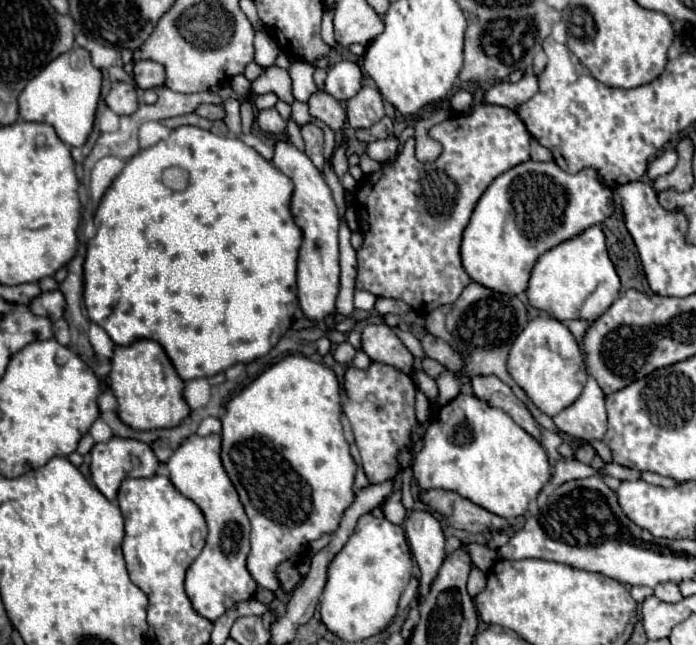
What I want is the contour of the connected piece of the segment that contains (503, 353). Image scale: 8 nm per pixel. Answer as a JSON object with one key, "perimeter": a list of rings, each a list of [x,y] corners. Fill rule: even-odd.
{"perimeter":[[[470,282],[464,292],[460,294],[460,298],[454,304],[448,306],[440,306],[436,310],[432,310],[426,318],[426,330],[438,338],[442,338],[444,342],[448,342],[456,352],[462,354],[464,358],[464,368],[460,372],[452,372],[452,370],[444,370],[440,374],[440,378],[436,378],[436,386],[438,386],[438,396],[434,402],[430,402],[430,414],[436,414],[438,408],[446,406],[448,402],[452,402],[452,398],[456,398],[460,394],[462,384],[470,382],[470,378],[474,376],[496,376],[502,382],[506,382],[514,394],[528,406],[528,410],[532,412],[534,420],[544,426],[546,430],[556,432],[556,426],[552,422],[550,416],[546,416],[544,412],[540,412],[526,396],[526,392],[516,386],[516,382],[512,380],[512,376],[506,370],[506,358],[508,358],[508,350],[514,342],[514,338],[518,336],[518,332],[526,326],[528,318],[526,318],[526,308],[524,304],[516,298],[516,296],[506,296],[500,292],[492,292],[476,282]]]}

